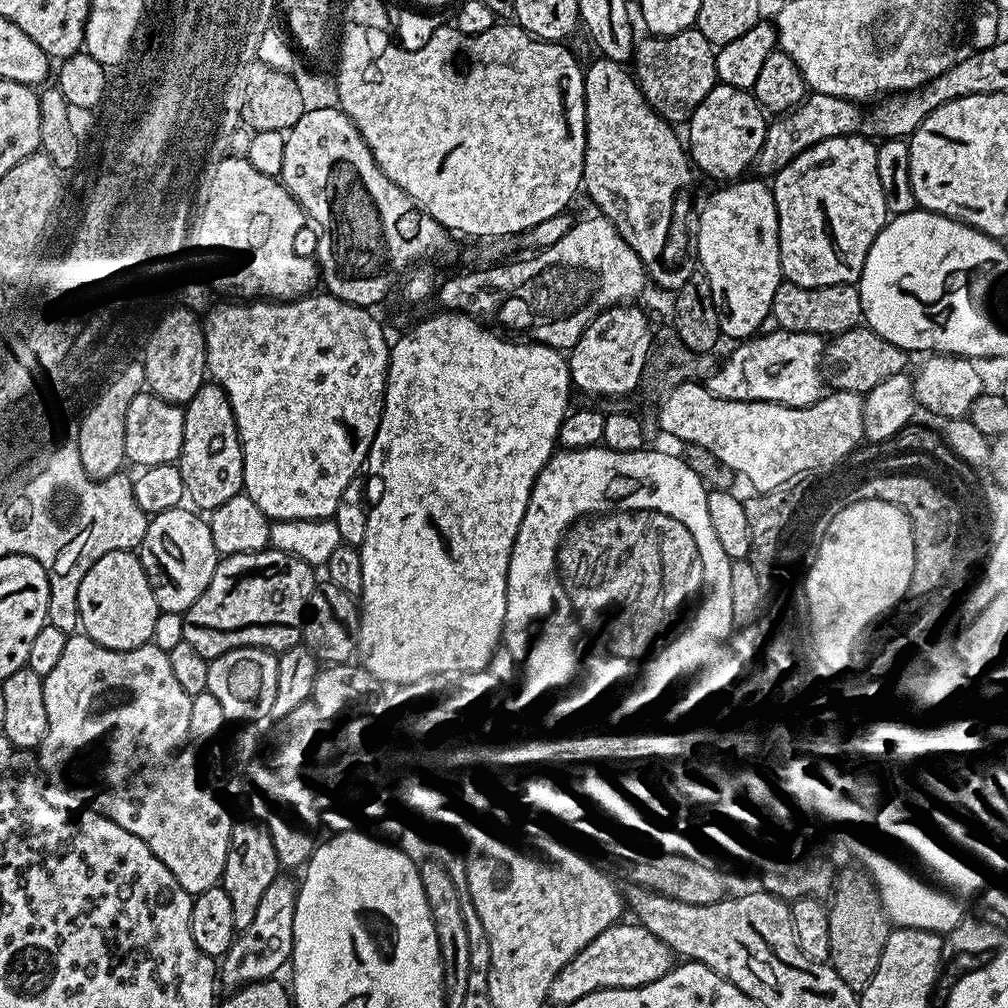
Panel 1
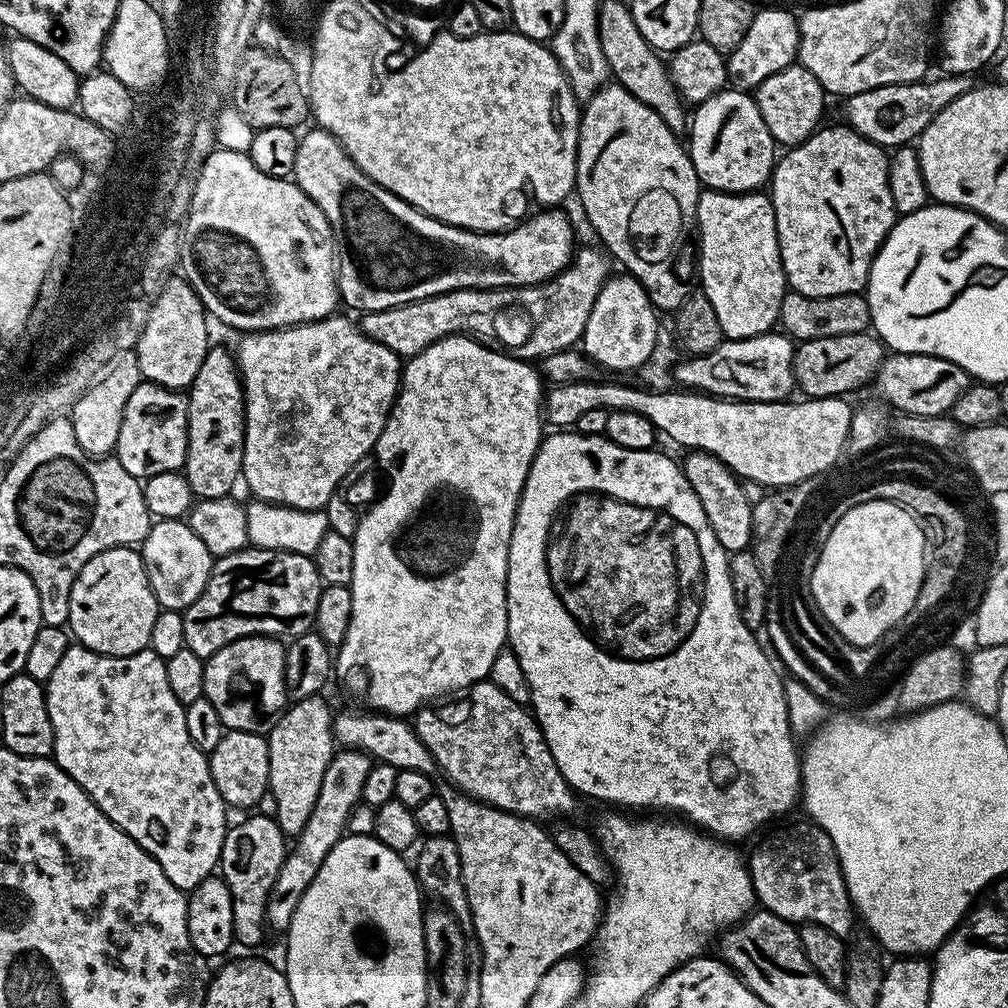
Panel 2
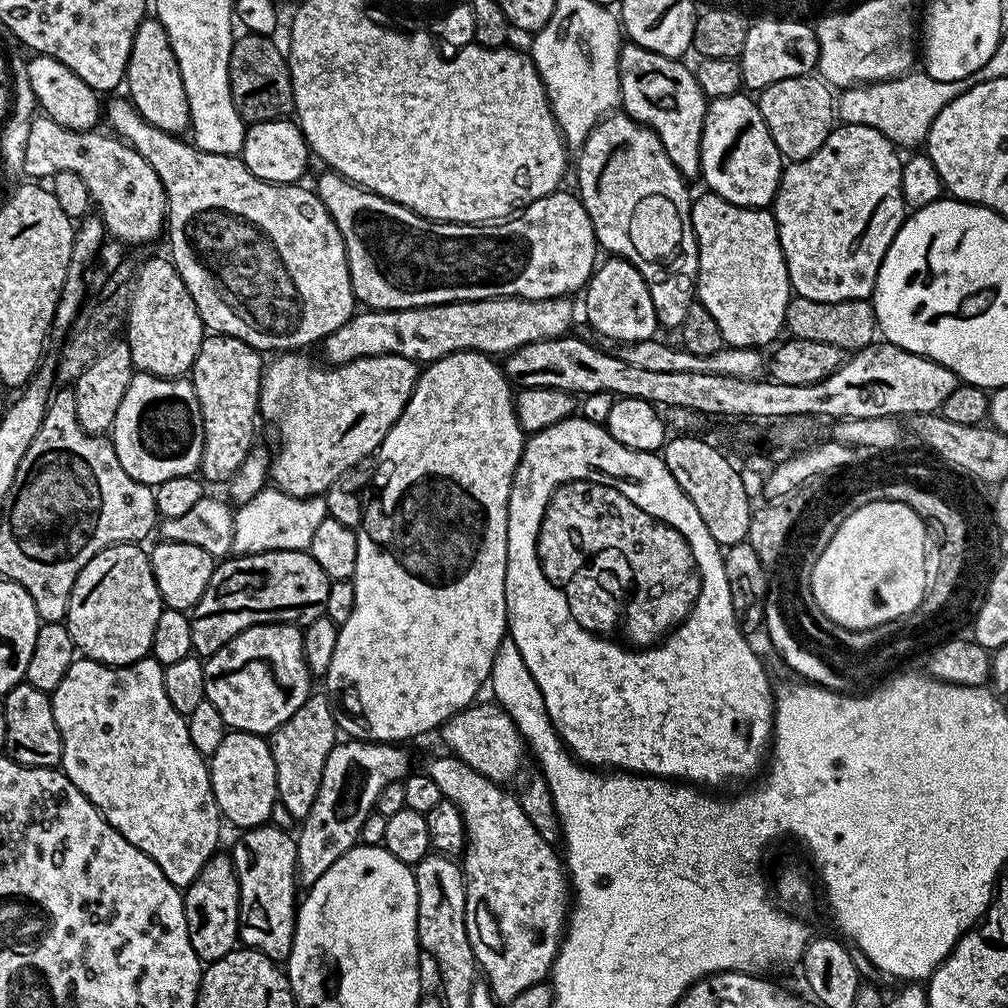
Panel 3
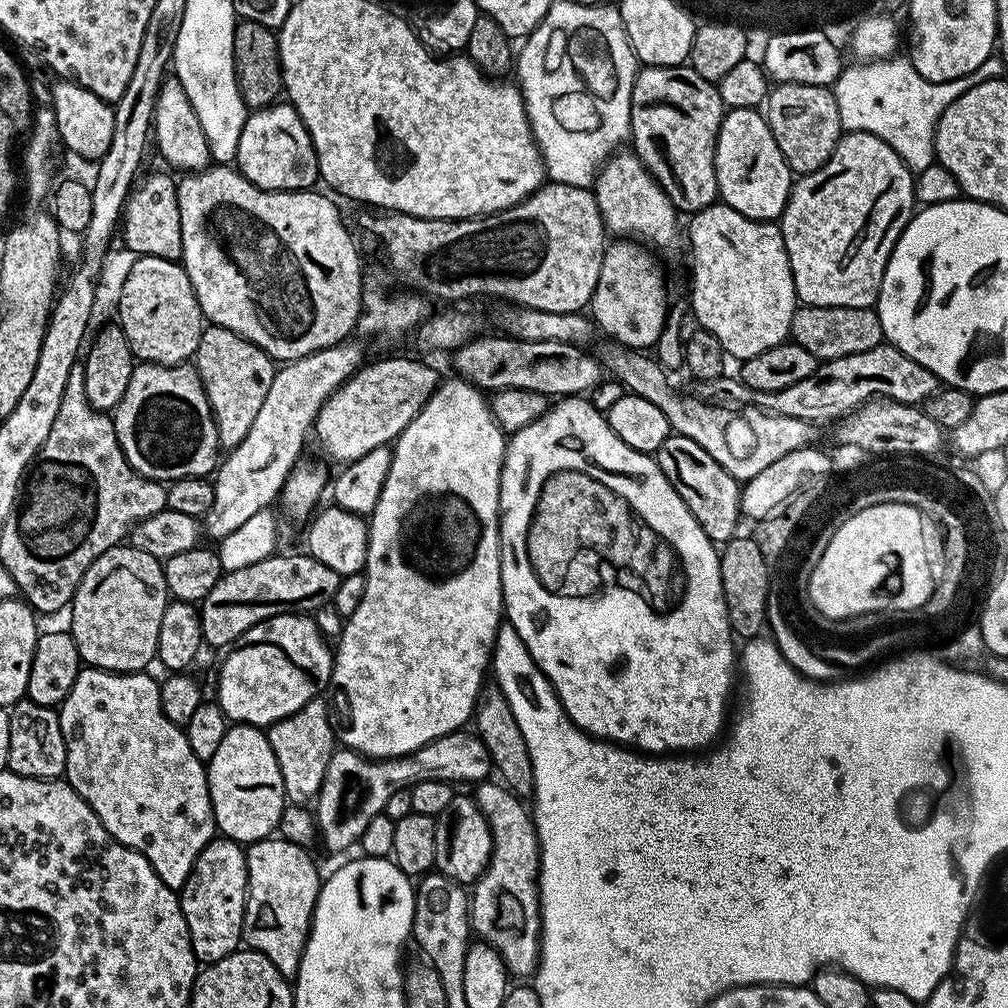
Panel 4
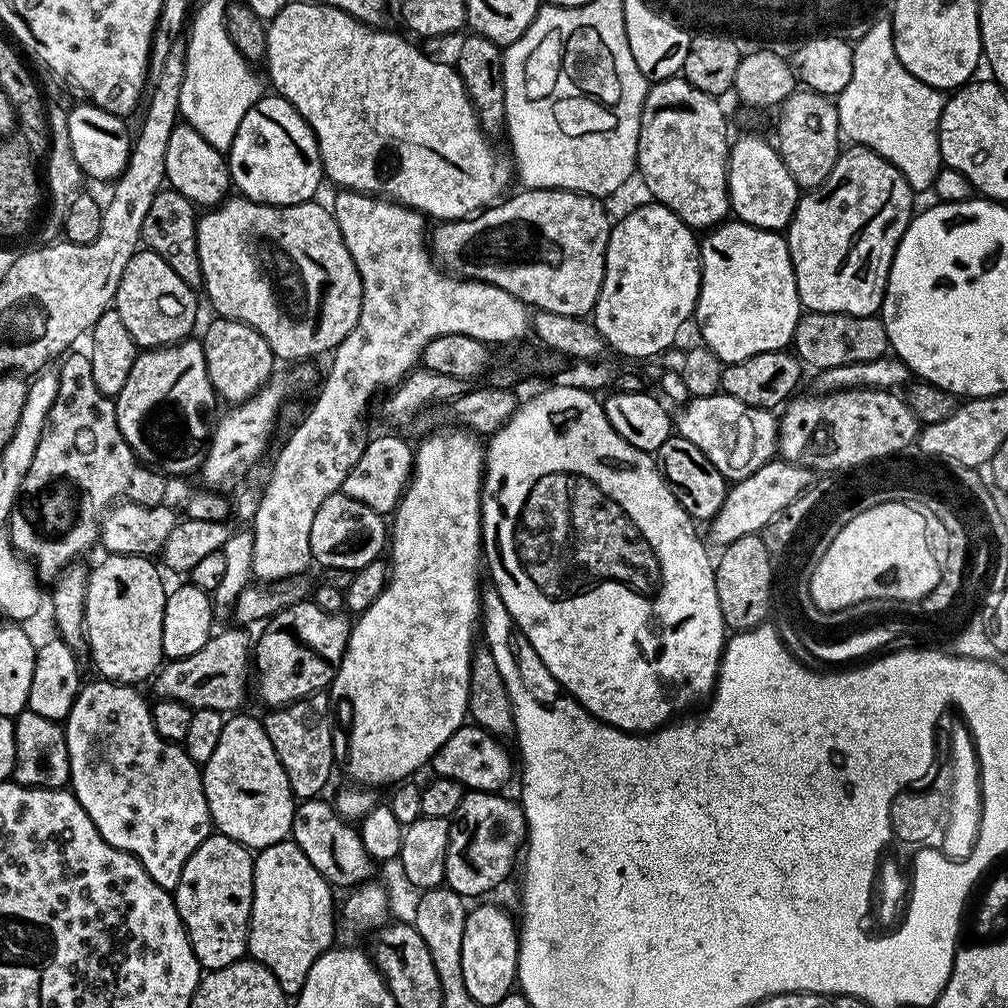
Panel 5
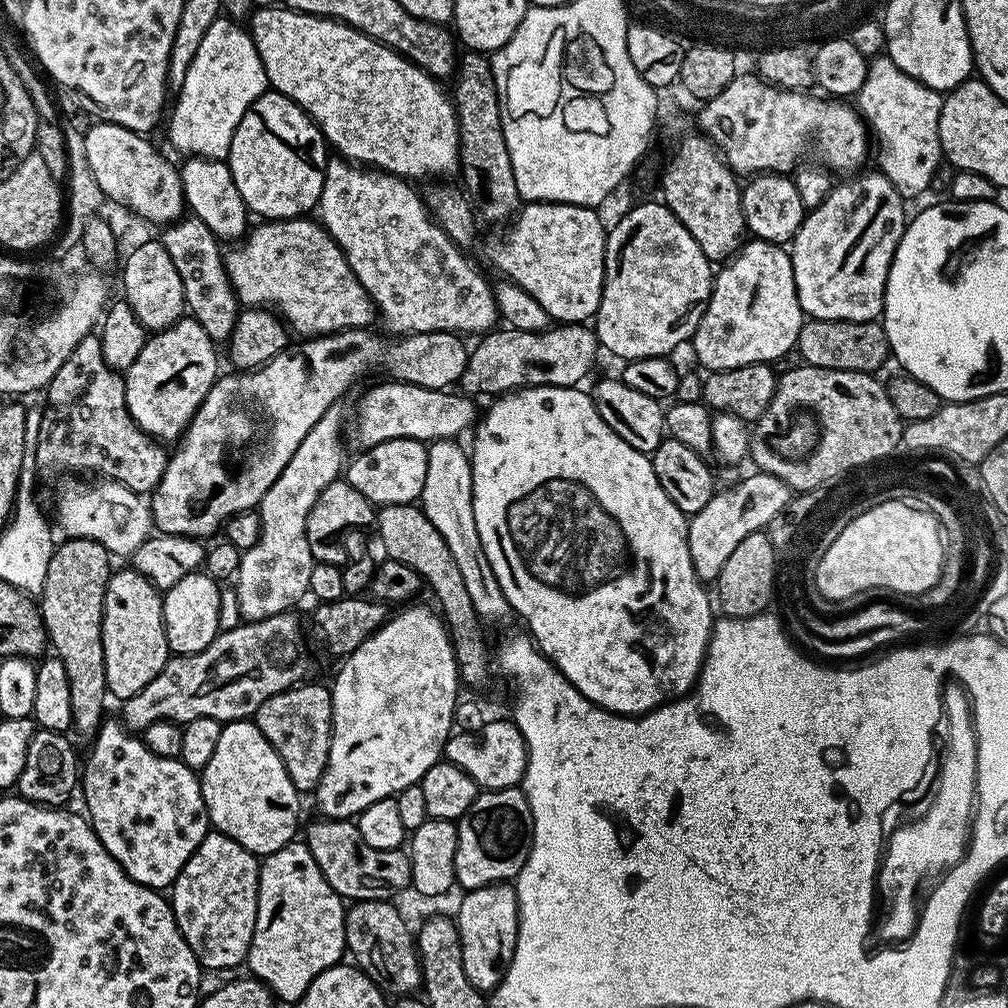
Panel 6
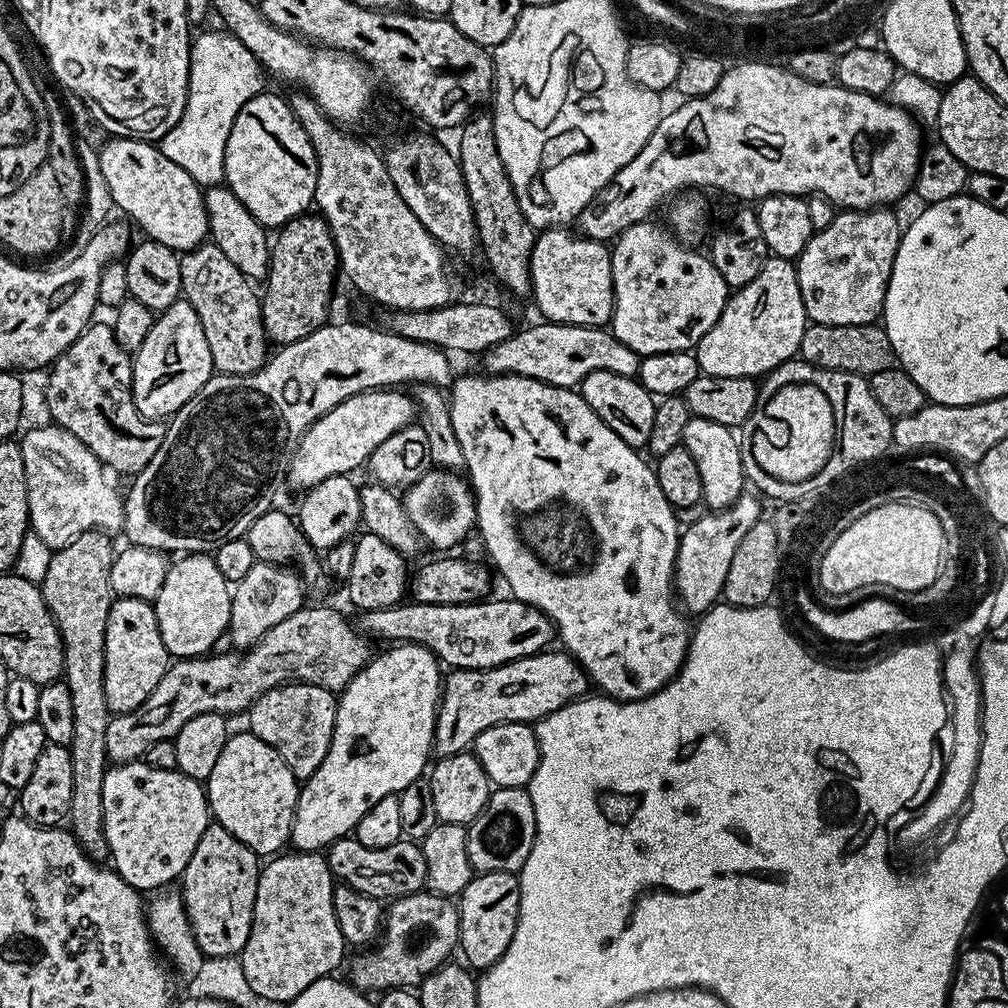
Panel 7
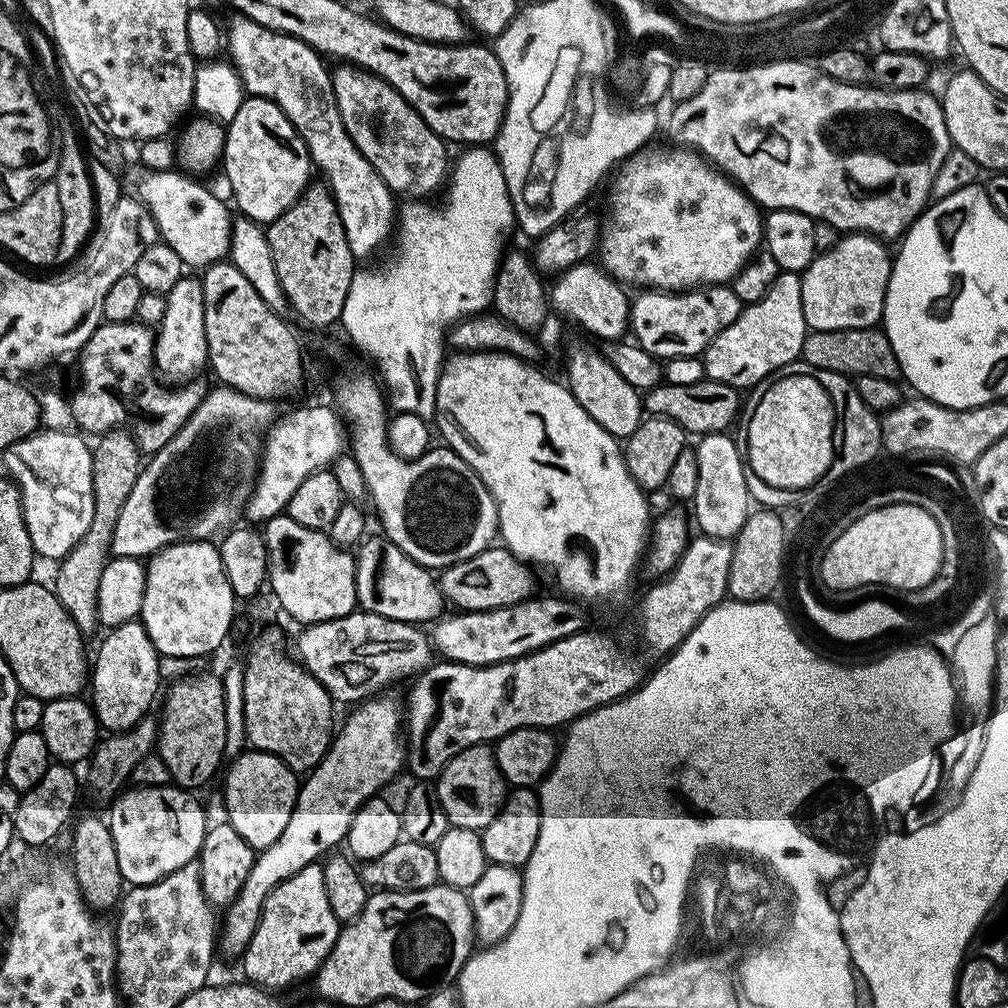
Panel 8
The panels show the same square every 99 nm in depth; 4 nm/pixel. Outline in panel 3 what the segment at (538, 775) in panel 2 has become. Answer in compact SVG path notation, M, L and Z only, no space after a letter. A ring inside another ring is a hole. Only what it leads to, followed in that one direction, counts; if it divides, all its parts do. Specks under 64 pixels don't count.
M473 703L443 721L442 733L444 732L444 740L448 743L447 751L457 756L462 762L466 762L466 766L478 770L478 774L490 778L498 785L503 785L508 782L504 780L517 775L516 770L524 758L524 752L526 756L524 737L521 736L518 726L510 718L510 714L505 712L499 704L480 703Z

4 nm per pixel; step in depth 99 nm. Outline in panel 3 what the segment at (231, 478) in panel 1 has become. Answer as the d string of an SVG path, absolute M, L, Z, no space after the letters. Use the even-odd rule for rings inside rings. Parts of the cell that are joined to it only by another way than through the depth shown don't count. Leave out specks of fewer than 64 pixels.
M205 335L202 346L198 350L198 358L194 358L190 379L198 394L200 413L204 419L202 462L198 472L209 485L220 483L223 485L225 482L231 481L232 475L239 470L242 462L246 462L249 452L254 447L252 435L256 432L256 420L258 421L260 411L260 387L265 367L265 357L257 349L251 348L236 336Z

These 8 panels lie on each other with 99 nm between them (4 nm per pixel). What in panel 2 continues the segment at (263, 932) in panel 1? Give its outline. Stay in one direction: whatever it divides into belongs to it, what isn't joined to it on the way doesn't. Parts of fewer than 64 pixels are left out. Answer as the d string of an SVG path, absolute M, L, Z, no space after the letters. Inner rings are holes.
M340 750L333 755L330 766L326 766L322 790L318 790L318 802L314 802L314 810L310 818L306 818L306 826L302 826L300 835L295 837L294 847L284 857L282 870L278 870L278 878L274 878L274 886L268 895L264 919L271 931L273 928L280 934L287 933L294 910L298 910L298 902L302 902L302 894L306 894L314 882L318 870L322 870L328 851L345 835L348 815L361 803L362 786L366 786L366 774L370 774L373 763L372 757L364 752Z

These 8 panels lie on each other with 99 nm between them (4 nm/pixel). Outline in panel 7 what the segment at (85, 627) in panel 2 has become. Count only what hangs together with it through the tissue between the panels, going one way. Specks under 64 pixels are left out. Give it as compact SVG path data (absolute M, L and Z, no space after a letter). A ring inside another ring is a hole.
M129 596L113 599L106 626L106 670L104 671L104 689L109 712L119 714L138 710L138 706L142 706L142 702L146 702L146 698L150 698L154 686L158 686L158 682L162 682L169 663L170 657L162 642L162 634L158 630L155 607L149 601Z

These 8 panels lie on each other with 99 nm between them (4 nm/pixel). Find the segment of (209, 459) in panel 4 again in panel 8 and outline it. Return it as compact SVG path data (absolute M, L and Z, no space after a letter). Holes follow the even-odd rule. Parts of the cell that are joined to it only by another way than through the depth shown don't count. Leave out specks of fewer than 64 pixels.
M186 274L166 296L166 318L155 333L156 348L154 368L164 382L184 382L195 377L200 367L208 364L206 342L206 318L202 302L202 286L199 279Z

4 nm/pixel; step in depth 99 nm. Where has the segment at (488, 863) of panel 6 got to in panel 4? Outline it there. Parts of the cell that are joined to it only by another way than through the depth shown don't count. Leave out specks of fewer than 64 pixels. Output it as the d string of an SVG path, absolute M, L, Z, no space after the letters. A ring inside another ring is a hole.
M453 795L450 806L436 817L435 871L461 886L475 885L488 865L488 853L492 850L492 838L488 835L488 823L482 810L471 795Z

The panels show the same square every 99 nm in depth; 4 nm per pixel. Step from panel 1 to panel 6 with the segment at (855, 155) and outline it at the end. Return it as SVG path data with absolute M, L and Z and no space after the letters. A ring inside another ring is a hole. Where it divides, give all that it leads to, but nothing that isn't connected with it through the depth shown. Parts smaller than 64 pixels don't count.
M861 171L855 178L841 179L844 181L833 187L825 201L805 215L798 234L790 242L794 286L805 317L814 320L876 320L884 311L888 271L906 227L906 201L881 171L868 171Z

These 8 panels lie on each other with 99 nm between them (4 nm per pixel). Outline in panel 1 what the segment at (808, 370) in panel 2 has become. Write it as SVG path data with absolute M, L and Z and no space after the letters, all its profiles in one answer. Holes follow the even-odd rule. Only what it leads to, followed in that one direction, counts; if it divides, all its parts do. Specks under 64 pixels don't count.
M861 326L833 336L825 343L822 371L829 389L865 394L886 378L905 371L908 368L908 360L909 353L903 348L894 346L894 342L886 342L886 338L882 338L882 334L872 328Z

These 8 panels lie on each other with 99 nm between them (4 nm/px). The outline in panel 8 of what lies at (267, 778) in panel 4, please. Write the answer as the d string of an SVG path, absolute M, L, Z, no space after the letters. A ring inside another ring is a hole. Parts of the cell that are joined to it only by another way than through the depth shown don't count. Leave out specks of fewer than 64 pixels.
M245 750L231 761L228 773L224 776L224 808L228 811L227 823L242 834L242 838L253 850L269 848L282 830L286 830L286 822L290 822L290 814L296 805L298 776L291 768L287 768L279 758L268 752Z

